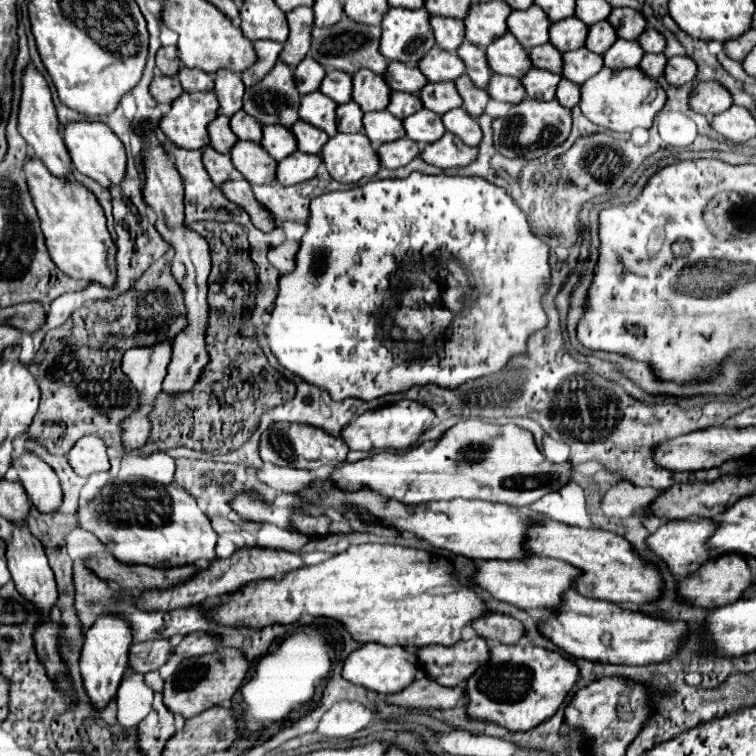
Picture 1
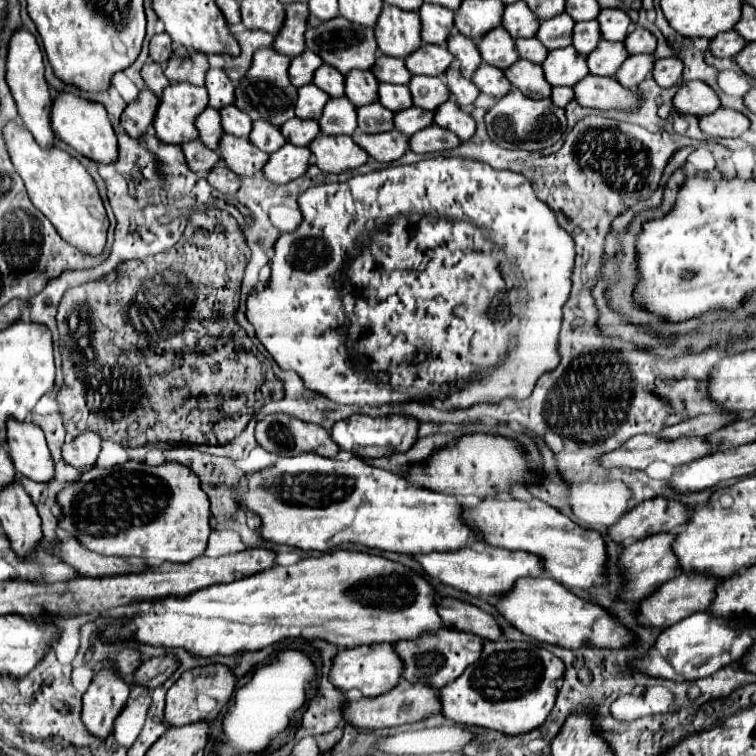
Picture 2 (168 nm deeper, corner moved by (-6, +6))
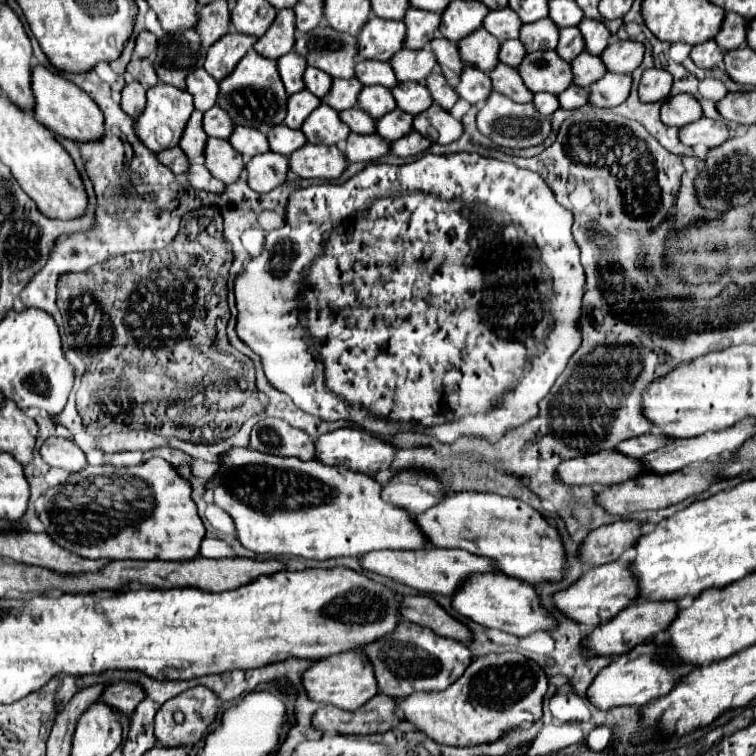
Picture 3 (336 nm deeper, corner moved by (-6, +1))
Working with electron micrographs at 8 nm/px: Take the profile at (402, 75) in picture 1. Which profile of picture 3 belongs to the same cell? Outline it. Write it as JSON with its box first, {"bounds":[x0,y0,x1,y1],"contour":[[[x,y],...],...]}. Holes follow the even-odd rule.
{"bounds":[356,59,398,89],"contour":[[[370,59],[358,61],[358,65],[356,65],[356,79],[362,85],[382,85],[382,87],[388,87],[388,89],[392,89],[398,83],[390,63],[370,61]]]}

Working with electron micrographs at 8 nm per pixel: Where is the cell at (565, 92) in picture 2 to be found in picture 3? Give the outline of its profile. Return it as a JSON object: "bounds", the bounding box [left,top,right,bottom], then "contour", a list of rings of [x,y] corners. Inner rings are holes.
{"bounds":[534,93,560,117],"contour":[[[536,93],[534,95],[534,105],[538,105],[540,113],[546,115],[546,117],[552,115],[560,107],[558,95],[552,95],[552,93]]]}

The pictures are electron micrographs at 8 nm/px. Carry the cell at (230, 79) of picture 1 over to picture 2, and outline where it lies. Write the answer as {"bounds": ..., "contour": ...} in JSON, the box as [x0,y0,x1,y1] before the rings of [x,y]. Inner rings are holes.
{"bounds":[206,68,234,110],"contour":[[[210,68],[206,72],[206,90],[208,90],[208,98],[210,98],[210,106],[220,110],[222,106],[228,106],[230,102],[234,102],[234,84],[232,80],[224,74],[222,68]]]}

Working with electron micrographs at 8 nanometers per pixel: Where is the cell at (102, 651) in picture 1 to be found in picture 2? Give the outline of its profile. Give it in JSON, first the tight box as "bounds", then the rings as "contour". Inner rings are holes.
{"bounds":[82,666,130,740],"contour":[[[110,666],[98,670],[82,696],[82,724],[92,736],[100,740],[110,736],[116,716],[126,706],[128,692],[130,686],[118,674],[114,674]]]}

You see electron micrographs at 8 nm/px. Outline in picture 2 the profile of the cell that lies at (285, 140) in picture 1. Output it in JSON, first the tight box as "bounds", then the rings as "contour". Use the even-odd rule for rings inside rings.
{"bounds":[250,120,286,154],"contour":[[[256,120],[252,122],[252,132],[250,132],[250,142],[254,146],[258,146],[262,152],[270,154],[276,152],[278,148],[282,148],[286,144],[284,136],[278,132],[278,128],[274,128],[272,124],[266,124],[264,120]]]}

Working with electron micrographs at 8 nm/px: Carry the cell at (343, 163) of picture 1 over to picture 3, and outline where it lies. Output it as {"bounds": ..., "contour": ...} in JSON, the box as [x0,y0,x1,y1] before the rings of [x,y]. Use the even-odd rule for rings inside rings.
{"bounds":[290,143,346,179],"contour":[[[308,143],[290,155],[290,169],[304,179],[338,179],[346,167],[346,155],[336,145]]]}

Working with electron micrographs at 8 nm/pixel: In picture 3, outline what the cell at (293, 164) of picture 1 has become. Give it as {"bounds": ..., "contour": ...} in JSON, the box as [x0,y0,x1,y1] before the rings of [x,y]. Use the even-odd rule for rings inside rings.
{"bounds":[246,151,290,193],"contour":[[[268,151],[262,155],[252,157],[250,163],[246,163],[248,173],[248,185],[256,193],[268,193],[282,183],[286,183],[286,175],[290,171],[290,163],[286,155]]]}

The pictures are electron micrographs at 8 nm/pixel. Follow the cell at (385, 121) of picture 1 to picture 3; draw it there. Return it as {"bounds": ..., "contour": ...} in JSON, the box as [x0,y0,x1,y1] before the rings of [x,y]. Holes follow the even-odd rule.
{"bounds":[340,107,376,135],"contour":[[[352,107],[352,109],[346,109],[340,113],[342,121],[346,125],[350,125],[350,129],[354,133],[362,133],[362,135],[370,135],[370,133],[376,133],[376,119],[370,117],[366,111],[362,111],[360,107]]]}

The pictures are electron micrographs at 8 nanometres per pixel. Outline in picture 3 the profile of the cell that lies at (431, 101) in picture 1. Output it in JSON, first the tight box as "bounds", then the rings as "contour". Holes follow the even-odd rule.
{"bounds":[392,81,434,115],"contour":[[[406,81],[406,83],[398,83],[392,89],[392,95],[396,99],[398,109],[412,113],[412,115],[420,115],[422,111],[426,111],[434,101],[430,97],[430,91],[426,89],[426,85],[422,83],[414,83],[414,81]]]}

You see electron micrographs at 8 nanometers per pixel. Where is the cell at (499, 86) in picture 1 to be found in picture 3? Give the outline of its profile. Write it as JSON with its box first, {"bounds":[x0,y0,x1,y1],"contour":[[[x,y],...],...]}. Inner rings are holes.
{"bounds":[456,67,492,105],"contour":[[[466,67],[462,73],[462,81],[456,87],[458,95],[462,99],[466,99],[472,105],[482,105],[490,93],[492,93],[492,81],[486,73],[482,73],[480,69],[474,67]]]}

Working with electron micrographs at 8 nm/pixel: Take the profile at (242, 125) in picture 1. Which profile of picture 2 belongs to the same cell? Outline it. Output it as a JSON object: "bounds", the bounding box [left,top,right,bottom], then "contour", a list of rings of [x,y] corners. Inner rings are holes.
{"bounds":[220,104,252,136],"contour":[[[234,104],[220,108],[220,124],[224,132],[234,134],[234,136],[248,136],[252,128],[252,120],[242,110],[238,110]]]}

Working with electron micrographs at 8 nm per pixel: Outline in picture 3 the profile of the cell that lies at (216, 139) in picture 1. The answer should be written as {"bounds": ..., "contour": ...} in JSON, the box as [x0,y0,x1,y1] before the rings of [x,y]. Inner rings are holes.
{"bounds":[180,111,208,164],"contour":[[[194,111],[186,129],[184,129],[184,135],[182,135],[182,143],[180,147],[184,149],[184,153],[188,155],[189,163],[204,164],[204,149],[206,149],[206,141],[208,141],[208,135],[204,133],[204,127],[202,127],[202,117],[204,113],[202,111]]]}

